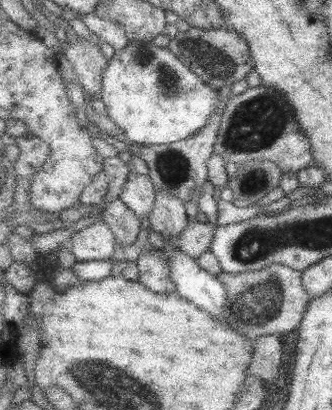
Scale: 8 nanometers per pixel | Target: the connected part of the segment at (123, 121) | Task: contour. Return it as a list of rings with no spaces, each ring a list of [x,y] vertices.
[[[132,39],[121,51],[115,51],[103,74],[102,102],[105,104],[107,114],[109,115],[110,119],[121,130],[123,130],[124,139],[126,141],[131,141],[145,146],[175,143],[179,140],[186,140],[188,137],[193,137],[201,128],[205,127],[210,115],[216,111],[216,106],[220,106],[220,102],[222,102],[222,93],[222,91],[214,91],[212,86],[192,72],[190,67],[184,64],[182,60],[180,60],[180,57],[177,57],[169,47],[159,47],[152,41]]]

